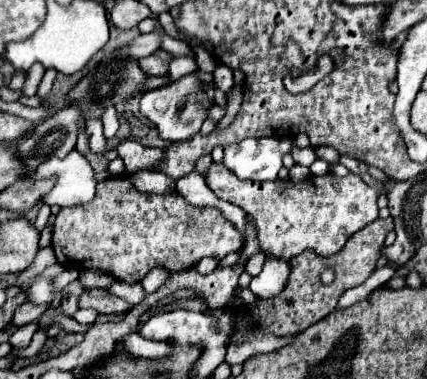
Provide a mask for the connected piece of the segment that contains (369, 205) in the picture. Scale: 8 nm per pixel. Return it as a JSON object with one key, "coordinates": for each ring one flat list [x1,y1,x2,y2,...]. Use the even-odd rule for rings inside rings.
{"coordinates":[[211,164,205,182,215,196,245,210,245,214,253,220,261,252,279,260,291,260,307,248,321,256,331,256,343,248,351,234,379,218,379,192,365,184,361,176,351,172,345,178,335,178,331,174,311,176,303,184,283,180,243,182,235,178,231,170]]}

